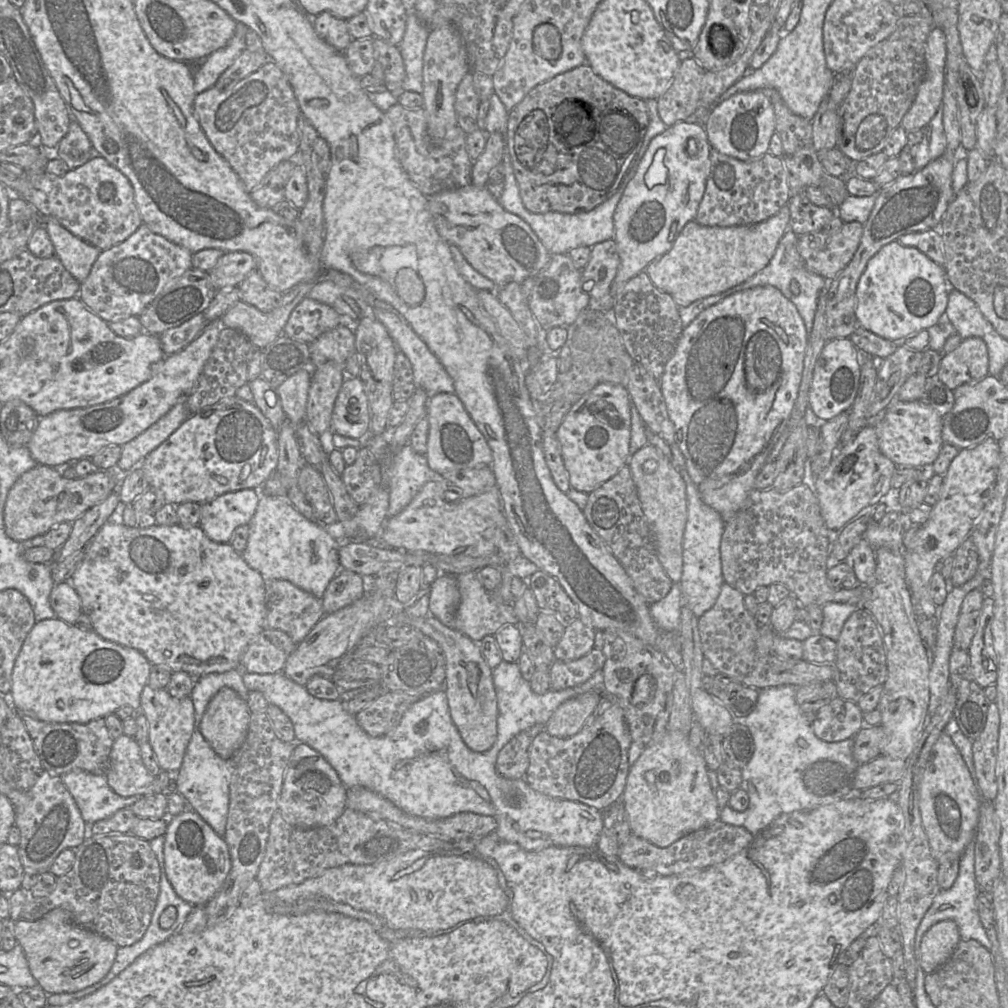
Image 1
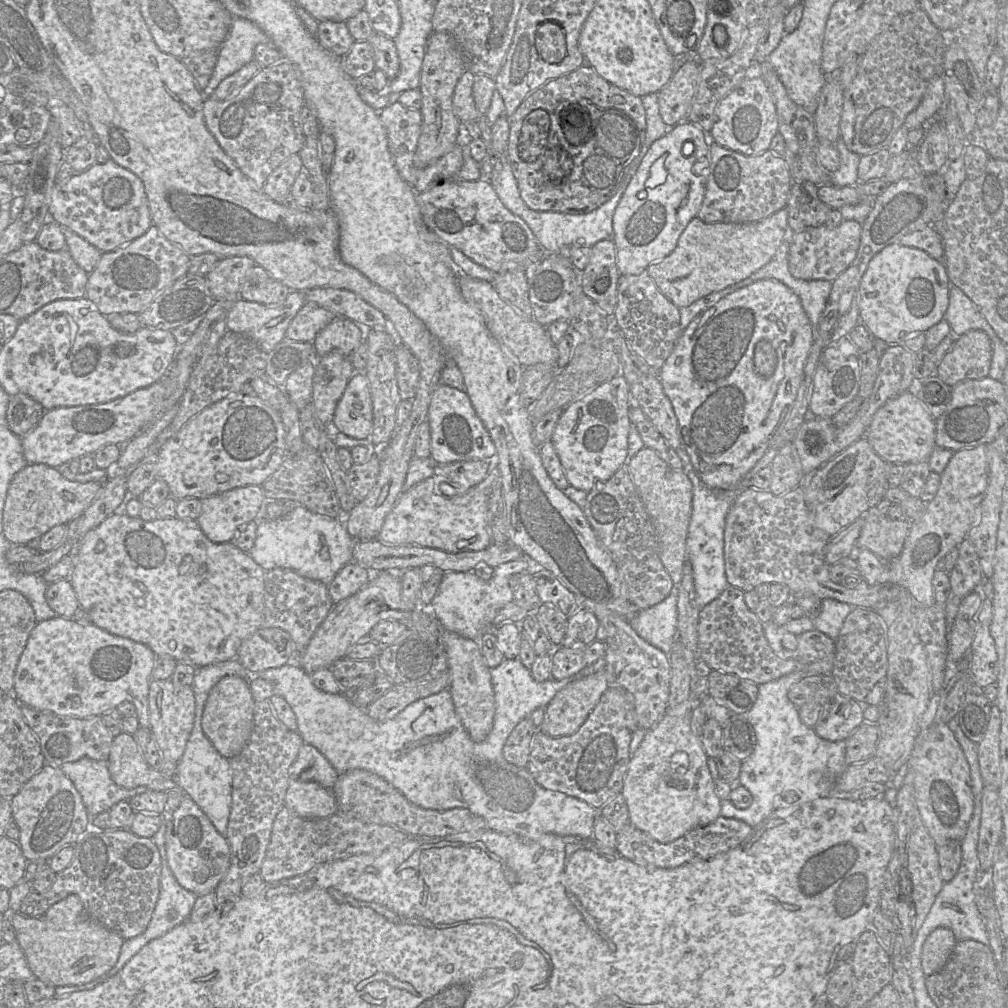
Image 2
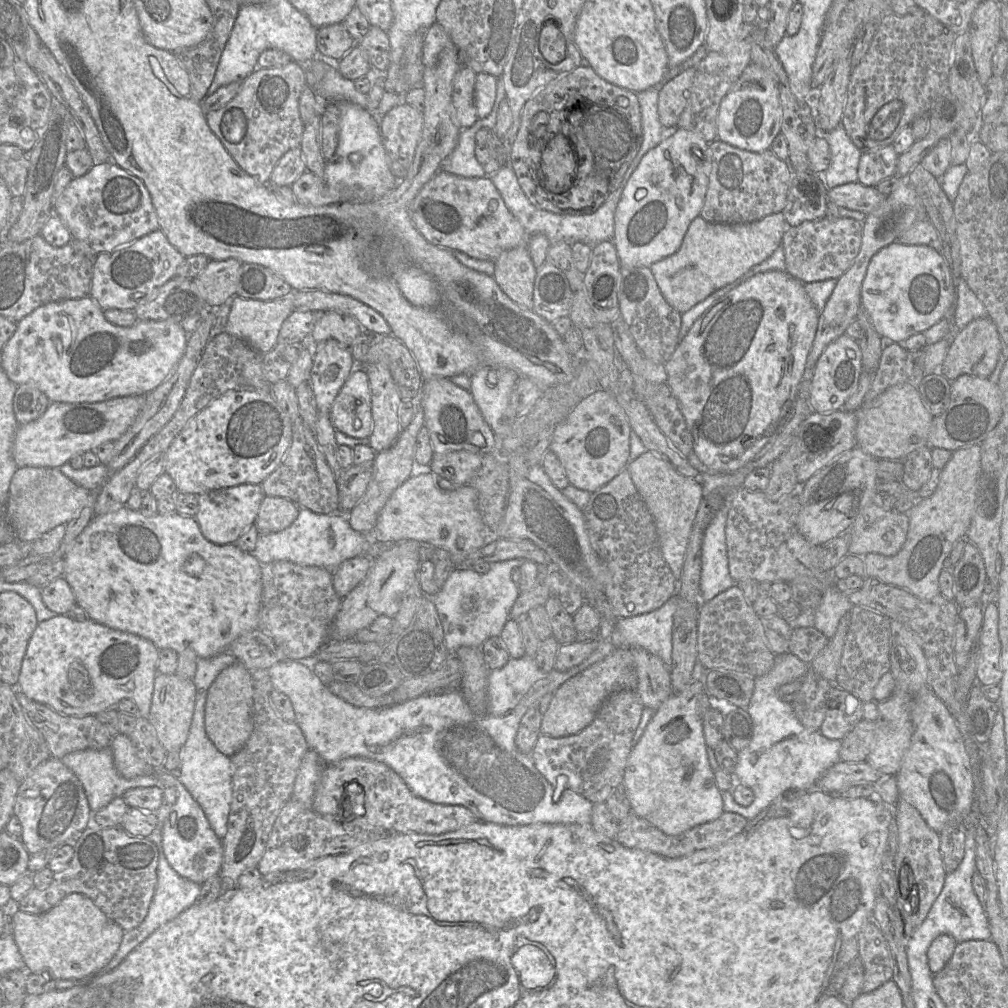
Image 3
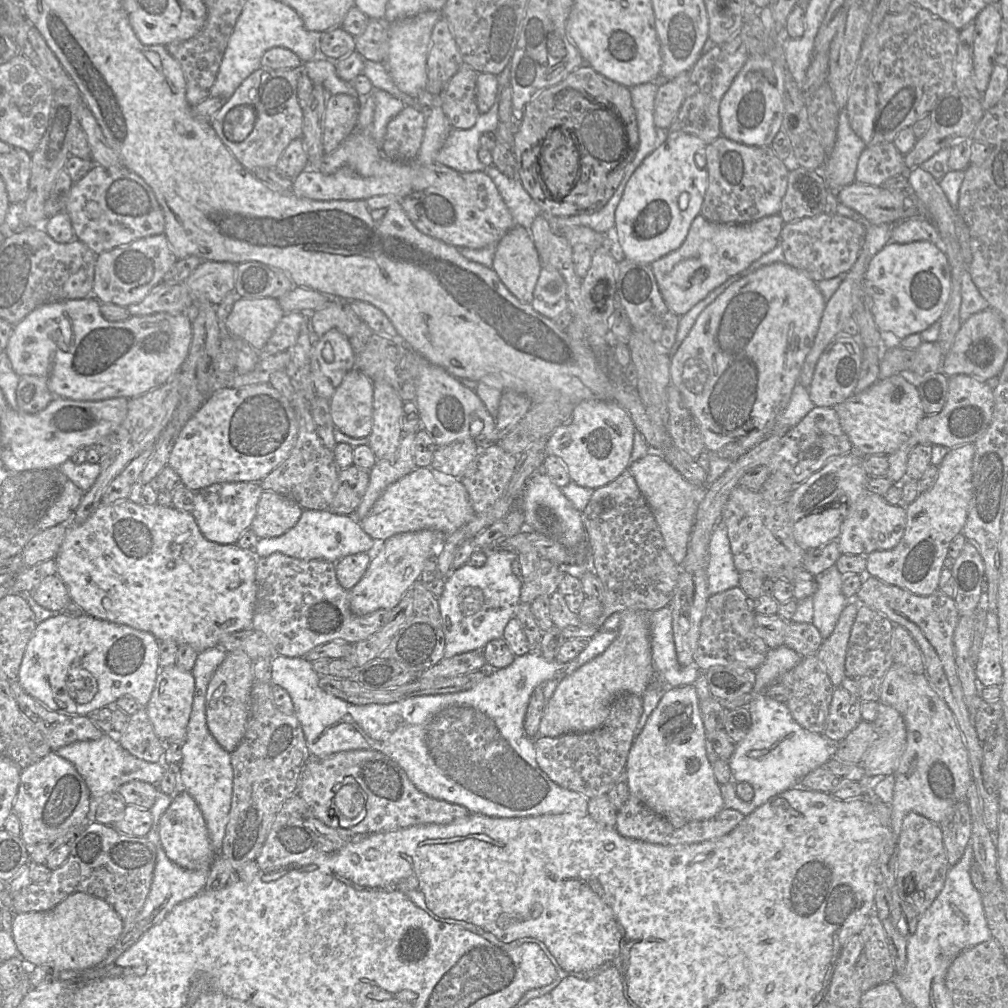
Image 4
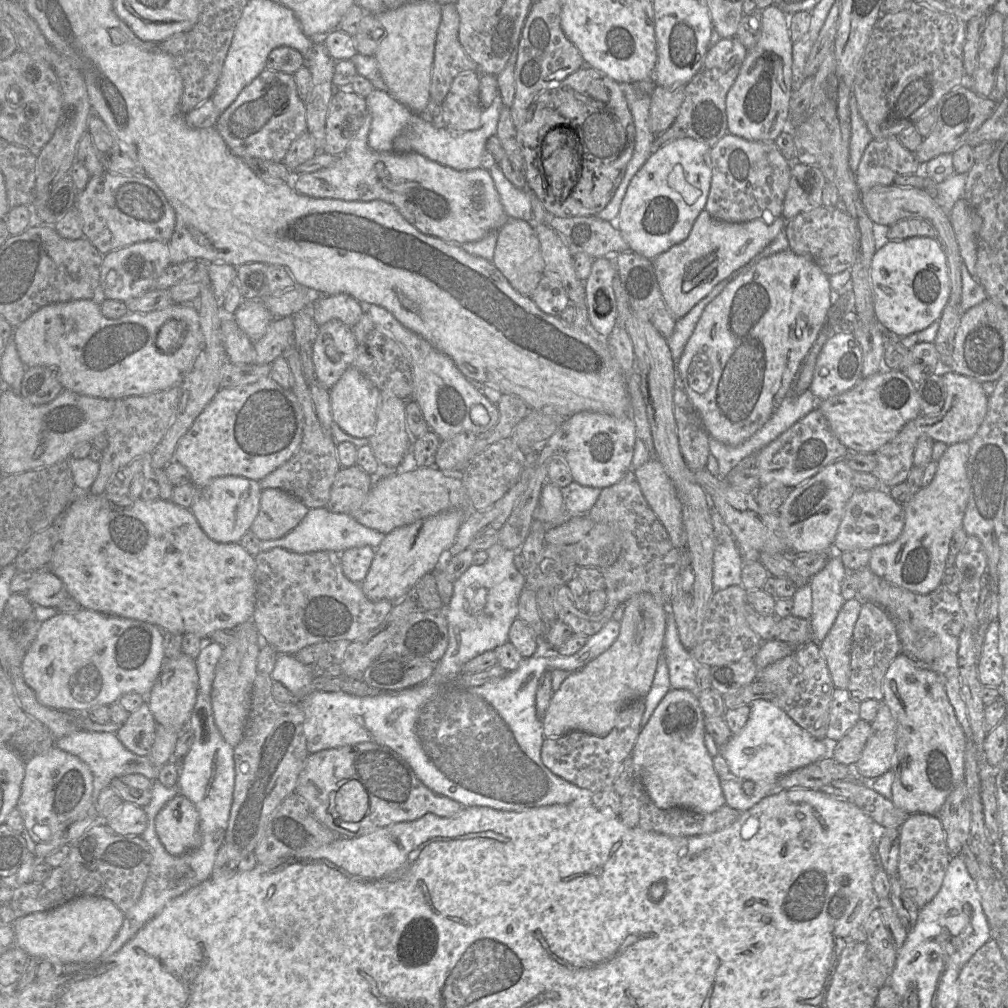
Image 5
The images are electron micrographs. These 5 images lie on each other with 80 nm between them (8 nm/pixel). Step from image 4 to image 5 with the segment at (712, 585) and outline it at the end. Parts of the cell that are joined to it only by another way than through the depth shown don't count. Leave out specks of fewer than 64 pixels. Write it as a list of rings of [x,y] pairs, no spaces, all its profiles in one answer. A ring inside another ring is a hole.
[[[731,534],[715,546],[712,583],[714,592],[733,585],[741,585],[741,572],[745,565]]]

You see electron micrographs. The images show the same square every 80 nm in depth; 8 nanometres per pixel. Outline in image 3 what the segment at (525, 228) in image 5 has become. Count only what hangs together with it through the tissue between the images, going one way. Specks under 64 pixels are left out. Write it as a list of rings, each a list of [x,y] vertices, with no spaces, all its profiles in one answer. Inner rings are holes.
[[[520,245],[503,252],[497,258],[493,277],[512,301],[521,308],[533,310],[537,271],[527,245]]]

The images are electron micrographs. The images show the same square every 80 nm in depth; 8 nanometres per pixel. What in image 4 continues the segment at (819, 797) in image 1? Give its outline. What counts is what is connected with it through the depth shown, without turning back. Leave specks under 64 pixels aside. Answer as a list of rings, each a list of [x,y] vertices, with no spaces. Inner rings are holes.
[[[786,645],[769,649],[766,659],[756,669],[756,682],[752,690],[749,709],[752,724],[745,738],[735,744],[735,751],[728,761],[732,781],[720,785],[724,807],[737,810],[744,816],[754,812],[771,798],[795,788],[801,779],[812,770],[834,757],[836,743],[824,734],[810,732],[800,726],[792,717],[785,703],[776,701],[764,694],[764,690],[778,683],[778,678],[802,661],[802,656]],[[747,782],[754,789],[751,801],[742,801],[736,794],[735,783]]]

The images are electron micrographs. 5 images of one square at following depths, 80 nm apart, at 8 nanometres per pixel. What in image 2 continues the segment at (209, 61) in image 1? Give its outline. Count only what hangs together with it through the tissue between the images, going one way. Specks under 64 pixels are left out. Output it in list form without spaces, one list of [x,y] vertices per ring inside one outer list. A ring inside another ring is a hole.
[[[234,17],[228,36],[219,48],[211,78],[202,91],[204,96],[212,95],[223,79],[254,60],[254,49],[258,44],[269,43],[268,36],[252,21]]]

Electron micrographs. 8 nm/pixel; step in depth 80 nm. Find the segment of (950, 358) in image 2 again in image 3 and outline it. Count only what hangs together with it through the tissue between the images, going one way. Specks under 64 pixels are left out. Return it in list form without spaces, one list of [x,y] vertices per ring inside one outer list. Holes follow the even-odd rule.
[[[989,317],[972,320],[963,329],[955,332],[951,338],[941,365],[941,375],[949,381],[955,380],[960,375],[987,378],[994,371],[1001,350],[1002,340],[994,322]]]

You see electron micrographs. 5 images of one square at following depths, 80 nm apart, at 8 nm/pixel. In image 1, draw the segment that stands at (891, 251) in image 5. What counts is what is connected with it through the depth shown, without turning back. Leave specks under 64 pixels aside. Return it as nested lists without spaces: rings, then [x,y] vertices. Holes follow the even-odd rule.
[[[898,241],[884,245],[868,262],[856,287],[855,316],[864,329],[897,344],[922,330],[937,324],[945,312],[950,285],[943,267],[936,264],[915,247],[903,246]]]

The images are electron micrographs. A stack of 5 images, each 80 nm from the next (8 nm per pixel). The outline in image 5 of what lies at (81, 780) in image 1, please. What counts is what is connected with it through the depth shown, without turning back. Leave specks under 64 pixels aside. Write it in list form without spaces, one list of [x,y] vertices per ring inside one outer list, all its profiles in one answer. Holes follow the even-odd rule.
[[[83,729],[64,736],[56,740],[55,745],[72,755],[77,756],[84,763],[86,763],[94,777],[93,800],[96,799],[99,793],[110,785],[112,779],[128,774],[141,774],[146,778],[154,781],[158,778],[159,770],[148,757],[141,757],[124,747],[124,745],[117,738],[116,733],[109,732],[93,732]]]

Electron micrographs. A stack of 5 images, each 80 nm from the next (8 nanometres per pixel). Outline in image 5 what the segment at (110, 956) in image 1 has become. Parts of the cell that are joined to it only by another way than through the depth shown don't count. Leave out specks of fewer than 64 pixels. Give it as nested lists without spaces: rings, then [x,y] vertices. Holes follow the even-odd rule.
[[[82,895],[48,911],[35,912],[17,918],[12,923],[15,946],[29,957],[39,960],[59,960],[67,963],[93,963],[118,933],[124,921],[123,913],[111,900]]]

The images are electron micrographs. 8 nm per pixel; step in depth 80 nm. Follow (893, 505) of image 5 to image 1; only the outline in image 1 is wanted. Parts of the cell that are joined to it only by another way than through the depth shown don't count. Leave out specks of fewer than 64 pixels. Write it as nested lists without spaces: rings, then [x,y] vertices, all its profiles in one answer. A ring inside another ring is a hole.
[[[899,513],[899,519],[888,527],[882,527],[878,522],[870,520],[864,531],[864,538],[873,549],[886,547],[892,550],[903,550],[904,526],[909,522],[907,514]]]

